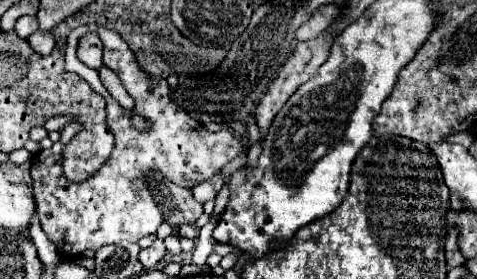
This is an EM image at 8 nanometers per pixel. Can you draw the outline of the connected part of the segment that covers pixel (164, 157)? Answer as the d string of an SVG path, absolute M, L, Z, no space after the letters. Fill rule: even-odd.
M83 25L73 29L67 35L65 67L69 67L67 71L81 75L91 88L104 98L106 121L115 137L115 147L107 163L101 167L101 171L97 171L93 177L87 177L81 183L71 183L63 175L61 165L65 141L71 141L71 137L79 131L77 123L67 123L59 131L61 139L53 143L51 149L43 149L31 159L33 195L41 219L41 229L49 235L49 239L57 245L59 251L67 251L69 259L79 257L81 251L87 249L97 251L103 245L119 243L123 239L137 243L141 237L157 233L157 227L165 221L165 217L159 217L159 207L149 193L145 171L159 169L165 178L171 178L177 185L191 189L197 183L213 177L221 167L225 167L243 151L241 141L235 139L229 131L209 133L183 109L175 107L167 81L149 79L149 75L137 65L131 47L127 47L127 43L123 43L123 39L115 31L109 31L101 25ZM89 31L97 33L103 41L103 65L113 69L121 79L123 87L129 91L129 95L133 95L133 111L151 123L147 131L137 131L131 125L131 113L109 95L109 91L103 87L99 79L97 69L91 69L77 59L77 43Z

